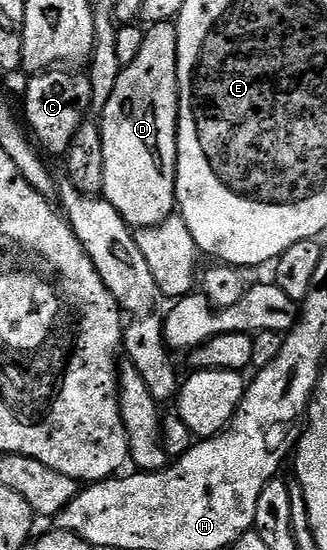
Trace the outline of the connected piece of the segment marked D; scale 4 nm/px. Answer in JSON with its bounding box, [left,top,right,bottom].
[100,21,178,229]

